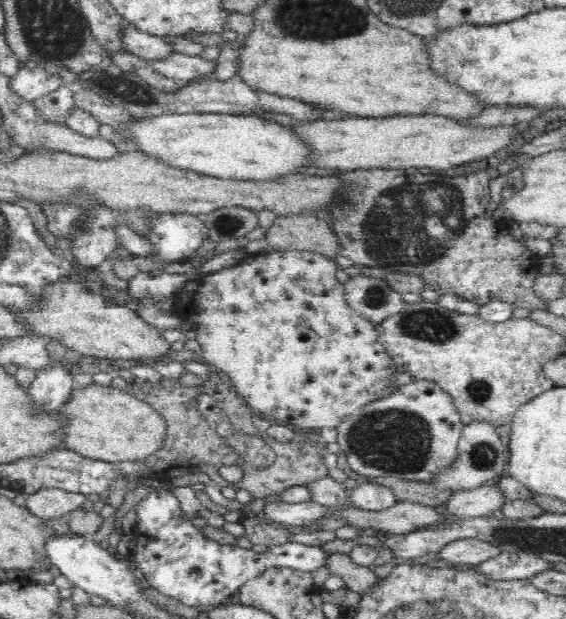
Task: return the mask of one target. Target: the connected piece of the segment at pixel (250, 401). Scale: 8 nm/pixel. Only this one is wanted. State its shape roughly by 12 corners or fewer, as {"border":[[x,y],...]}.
{"border":[[312,251],[191,279],[175,314],[258,415],[338,429],[399,389]]}

